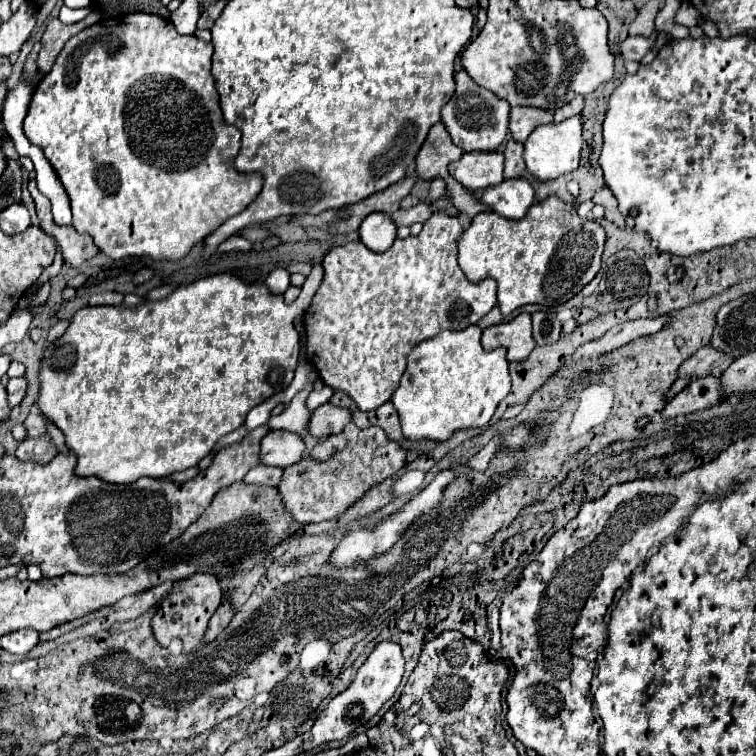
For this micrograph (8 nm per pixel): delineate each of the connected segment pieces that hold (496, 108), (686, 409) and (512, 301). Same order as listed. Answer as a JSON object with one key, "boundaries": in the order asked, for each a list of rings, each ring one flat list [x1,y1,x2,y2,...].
{"boundaries":[[[463,70,455,74,455,82,457,82,457,90,441,110,441,122,447,126,447,132,451,134,453,142,465,152,497,150,507,134,509,110,511,110,509,102,503,102,501,98,495,98,495,94,491,94,489,90,477,86]],[[703,378,703,380,693,380,685,386,683,392,679,392,663,410,663,418,677,418,683,414,691,414,697,410,703,410,707,406,717,404,719,400,719,378]],[[549,196,543,202,533,204,527,216,521,220,509,220,495,212,477,214,477,218,459,238,459,266,472,282,485,278,493,278,497,282,499,310,503,316,525,304,541,304,553,308,571,300,577,292,581,292,583,286,587,286,595,278,601,266,605,238,605,230,599,222,579,218,577,210,571,204,557,200,557,196]]]}

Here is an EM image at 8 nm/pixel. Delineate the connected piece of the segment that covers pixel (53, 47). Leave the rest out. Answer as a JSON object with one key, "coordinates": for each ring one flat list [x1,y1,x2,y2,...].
{"coordinates":[[95,9,86,18,78,23,63,24,59,18,51,20,43,32,43,38,41,38,41,52,37,56,37,70,41,74,47,74,57,58,57,54,61,52,61,48,65,46,65,42,75,36,85,28,92,26,101,20,101,12,99,9]]}

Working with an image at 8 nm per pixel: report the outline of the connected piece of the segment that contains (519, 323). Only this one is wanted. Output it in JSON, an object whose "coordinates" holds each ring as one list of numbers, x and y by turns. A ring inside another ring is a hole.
{"coordinates":[[519,314,511,322,495,324,483,330,481,344,485,350,495,350,499,346,507,348,509,362,525,360,537,346,531,332,531,314]]}

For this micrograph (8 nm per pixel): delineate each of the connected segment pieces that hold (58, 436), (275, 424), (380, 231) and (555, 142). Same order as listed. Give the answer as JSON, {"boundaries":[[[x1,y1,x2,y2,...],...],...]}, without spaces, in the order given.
{"boundaries":[[[48,419,46,420,46,426,47,433,51,436,58,453,68,454,70,450,66,447,64,443,65,438,63,433]],[[309,388,301,390,289,404,287,408,279,414,279,416,273,416,269,418,269,428,271,430,287,430,287,432,293,432,293,434,305,434,307,432,307,422,311,420,311,412,305,404,309,396]],[[375,212,375,214,369,214,361,228,359,228,359,238,361,242,373,250,373,252,383,252,387,250,393,240,397,236,397,228,395,224,391,222,391,216,387,214,381,214,381,212]],[[579,116,567,118,563,122,551,122,551,124,537,126,523,144,525,146,523,158,525,158,527,170,541,182,549,182,563,174,569,174,579,166,581,144,583,140,581,140,581,118]]]}

